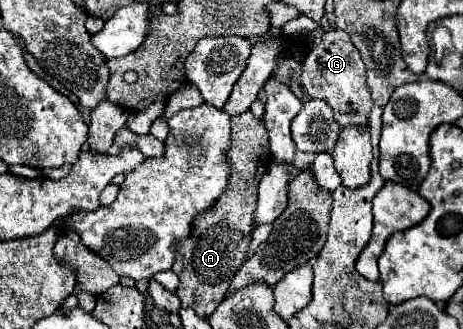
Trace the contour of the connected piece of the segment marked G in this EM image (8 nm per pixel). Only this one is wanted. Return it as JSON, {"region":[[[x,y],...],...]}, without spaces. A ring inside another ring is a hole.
{"region":[[[331,28],[323,34],[321,44],[309,50],[307,58],[303,60],[301,86],[309,98],[321,98],[333,108],[335,122],[341,128],[367,124],[373,100],[369,96],[369,88],[365,82],[365,64],[347,32]]]}

